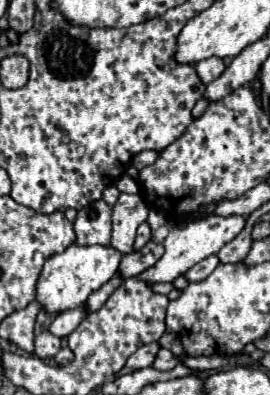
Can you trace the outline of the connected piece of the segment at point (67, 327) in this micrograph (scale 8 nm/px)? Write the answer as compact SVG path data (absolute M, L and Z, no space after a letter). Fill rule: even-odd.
M76 308L76 310L60 312L60 314L52 320L48 332L54 334L54 336L58 336L58 338L64 338L64 336L68 336L68 334L74 332L74 328L84 320L84 316L86 316L84 308Z

